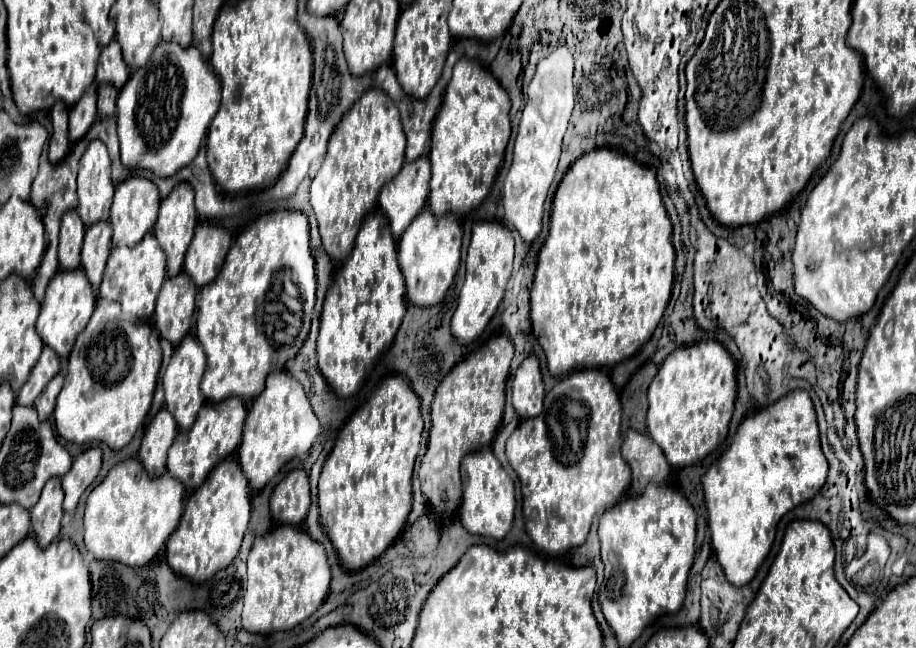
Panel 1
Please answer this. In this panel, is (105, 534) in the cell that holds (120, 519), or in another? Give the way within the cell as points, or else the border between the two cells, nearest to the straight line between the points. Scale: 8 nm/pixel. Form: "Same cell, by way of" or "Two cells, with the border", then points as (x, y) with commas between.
Same cell, by way of (108, 522)

